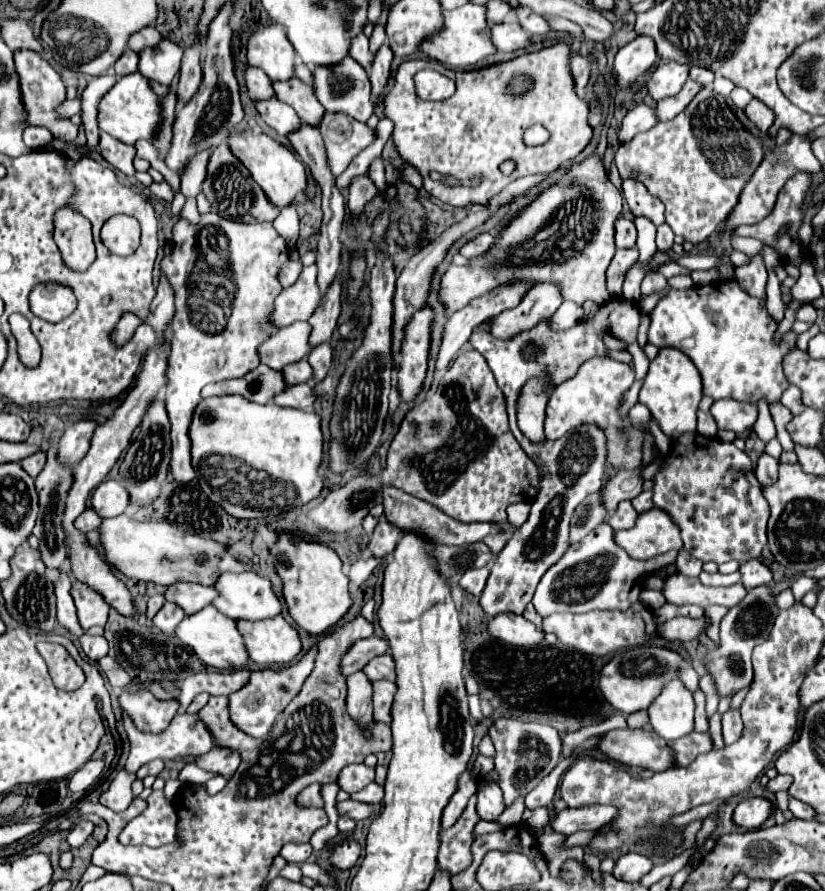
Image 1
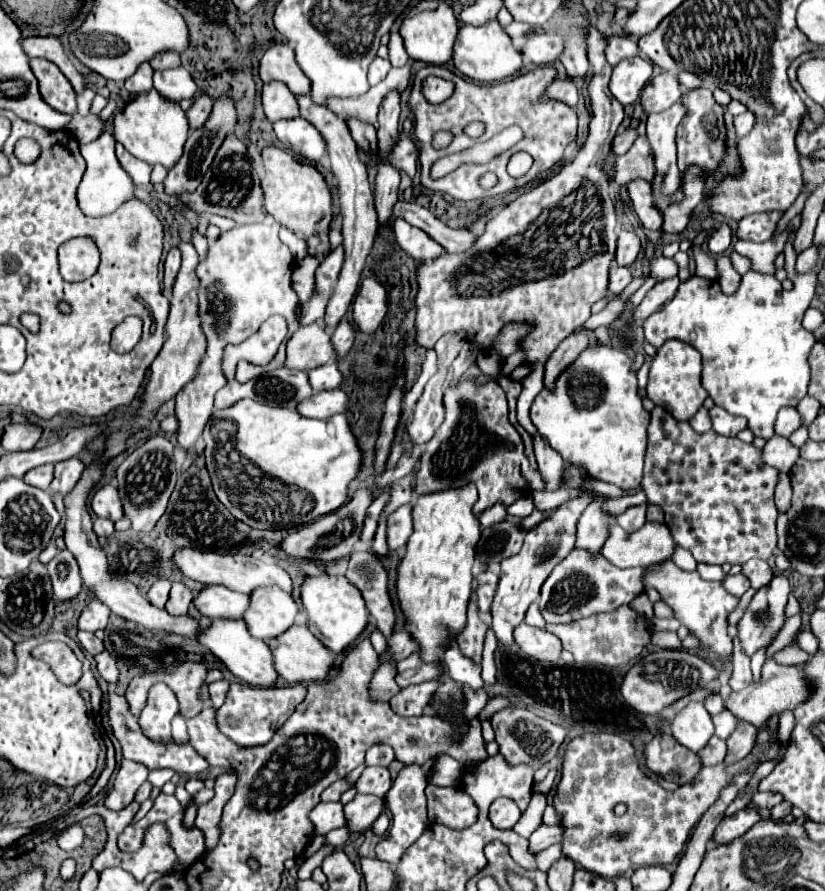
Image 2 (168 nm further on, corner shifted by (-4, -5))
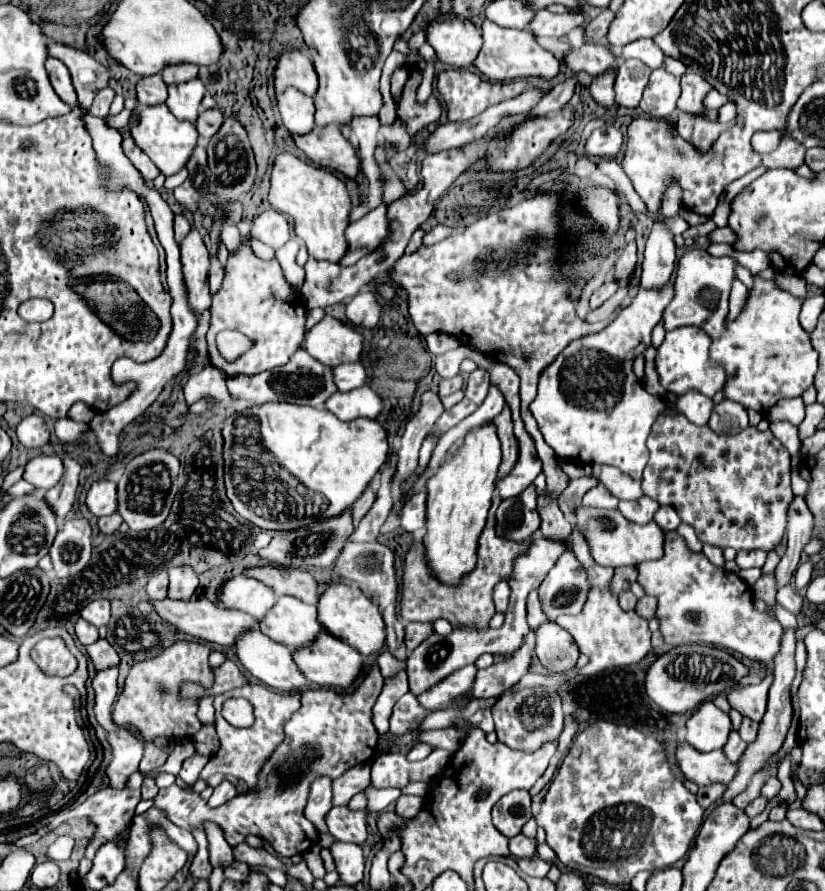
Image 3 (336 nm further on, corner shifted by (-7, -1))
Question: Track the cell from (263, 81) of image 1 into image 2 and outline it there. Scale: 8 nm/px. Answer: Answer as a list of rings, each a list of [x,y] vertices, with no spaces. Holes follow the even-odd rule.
[[[271,80],[271,82],[263,84],[261,102],[263,102],[265,116],[271,122],[275,122],[279,118],[295,118],[295,116],[299,116],[299,106],[295,102],[295,96],[279,80]]]

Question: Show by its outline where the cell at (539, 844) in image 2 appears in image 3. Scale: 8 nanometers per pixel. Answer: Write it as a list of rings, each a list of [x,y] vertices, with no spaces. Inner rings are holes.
[[[520,834],[518,838],[510,838],[508,850],[516,858],[532,858],[536,854],[536,840],[530,840],[524,834]]]

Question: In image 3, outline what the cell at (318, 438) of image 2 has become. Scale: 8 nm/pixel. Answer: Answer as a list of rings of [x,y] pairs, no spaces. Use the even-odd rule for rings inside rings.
[[[276,402],[246,412],[260,420],[262,444],[274,454],[276,462],[294,474],[308,490],[322,494],[326,502],[330,502],[330,506],[326,506],[326,518],[350,508],[388,458],[388,434],[376,420],[358,418],[342,422],[328,410]]]

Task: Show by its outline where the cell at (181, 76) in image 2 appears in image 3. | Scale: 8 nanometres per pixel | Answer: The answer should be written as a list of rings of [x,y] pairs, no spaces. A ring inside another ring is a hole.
[[[198,78],[194,82],[168,86],[166,106],[178,120],[188,120],[194,124],[198,118],[198,108],[204,94],[206,94],[206,88]]]

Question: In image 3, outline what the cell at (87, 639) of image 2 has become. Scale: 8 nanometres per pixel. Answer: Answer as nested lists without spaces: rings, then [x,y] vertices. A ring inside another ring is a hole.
[[[78,618],[78,622],[76,622],[76,638],[78,638],[80,644],[86,646],[86,644],[98,640],[98,630],[90,622],[86,622],[84,618]]]

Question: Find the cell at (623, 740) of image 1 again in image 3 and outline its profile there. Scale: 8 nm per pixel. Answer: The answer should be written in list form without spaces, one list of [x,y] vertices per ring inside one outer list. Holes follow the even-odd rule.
[[[686,742],[678,744],[676,758],[680,762],[684,776],[688,780],[696,782],[698,786],[708,786],[708,784],[728,786],[730,780],[736,776],[736,770],[738,770],[736,764],[730,762],[722,750],[702,754]]]

